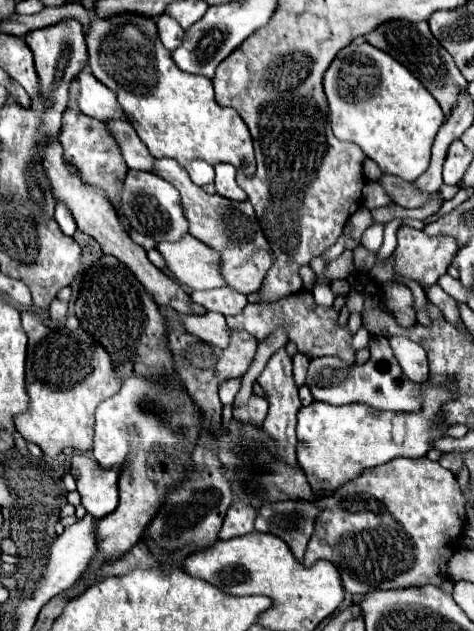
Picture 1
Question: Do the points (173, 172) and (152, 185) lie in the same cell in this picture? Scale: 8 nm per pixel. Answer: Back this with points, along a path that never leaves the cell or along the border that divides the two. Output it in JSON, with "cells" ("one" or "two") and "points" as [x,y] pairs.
{"cells":"two","points":[[152,171],[156,176],[161,176],[164,180],[170,182],[180,193],[183,211],[189,222],[188,233]]}

